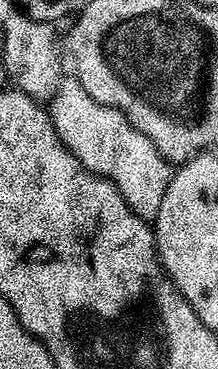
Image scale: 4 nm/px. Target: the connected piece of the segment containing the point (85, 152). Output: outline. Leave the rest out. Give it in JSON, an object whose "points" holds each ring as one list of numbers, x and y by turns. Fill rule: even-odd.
{"points":[[64,77,60,88,50,100,52,124,58,137,87,171,93,171,103,179,109,179,122,193,126,205,135,215,155,220,166,185,172,177,173,168,163,159,156,146,116,107,102,105,82,89,75,77]]}

